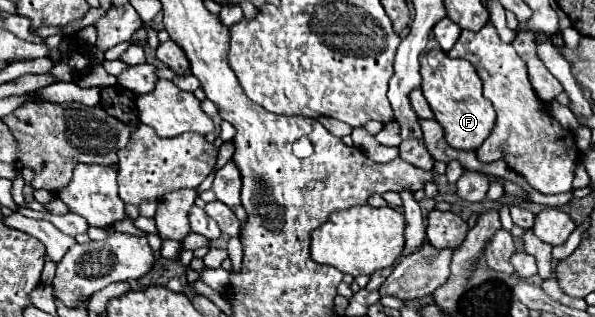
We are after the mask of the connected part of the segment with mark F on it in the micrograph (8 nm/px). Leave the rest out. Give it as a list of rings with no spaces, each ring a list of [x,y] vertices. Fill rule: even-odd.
[[[430,50],[420,58],[422,92],[428,100],[434,120],[444,128],[444,140],[456,150],[476,150],[482,146],[484,138],[492,132],[496,122],[496,112],[492,104],[482,96],[482,80],[478,78],[474,66],[466,60],[452,60],[444,50]]]

